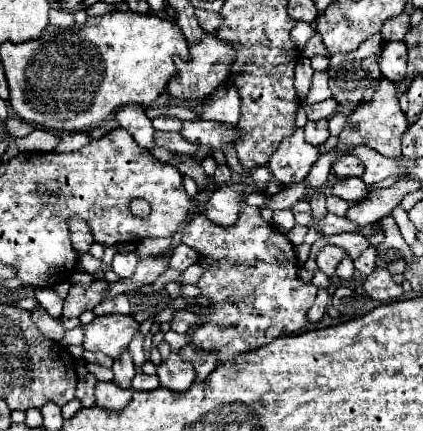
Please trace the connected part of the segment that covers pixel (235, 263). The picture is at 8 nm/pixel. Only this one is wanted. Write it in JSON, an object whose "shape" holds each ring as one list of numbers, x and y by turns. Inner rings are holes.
{"shape":[[246,206,246,210,242,210,242,218,238,218,238,226,232,226,230,230,222,230,220,226,212,224,204,214,196,214,182,228,180,240,186,246,190,246,202,254,198,264,202,266,204,272,196,286,202,292,200,296,208,298,208,306,194,302,194,306,206,310,206,314,204,314,206,322,200,326,192,326,186,332,188,344,194,350,208,352,216,358,218,364,226,364,226,362,236,360,236,356,240,356,244,352,256,350,264,344,270,344,274,338,294,336,294,334,300,334,302,330,312,328,312,322,308,320,308,310,314,304,316,286,306,284,298,276,300,268,298,268,294,244,280,230,276,230,272,224,268,226,268,222,260,216,260,208]]}

